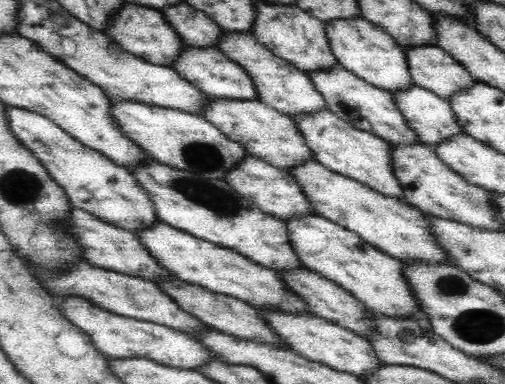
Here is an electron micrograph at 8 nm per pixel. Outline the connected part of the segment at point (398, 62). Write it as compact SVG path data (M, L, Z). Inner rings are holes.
M363 17L337 19L324 23L324 25L329 39L329 47L345 70L349 70L378 89L389 91L393 96L395 93L415 85L409 72L405 50L395 43L389 33L377 25L370 23Z

